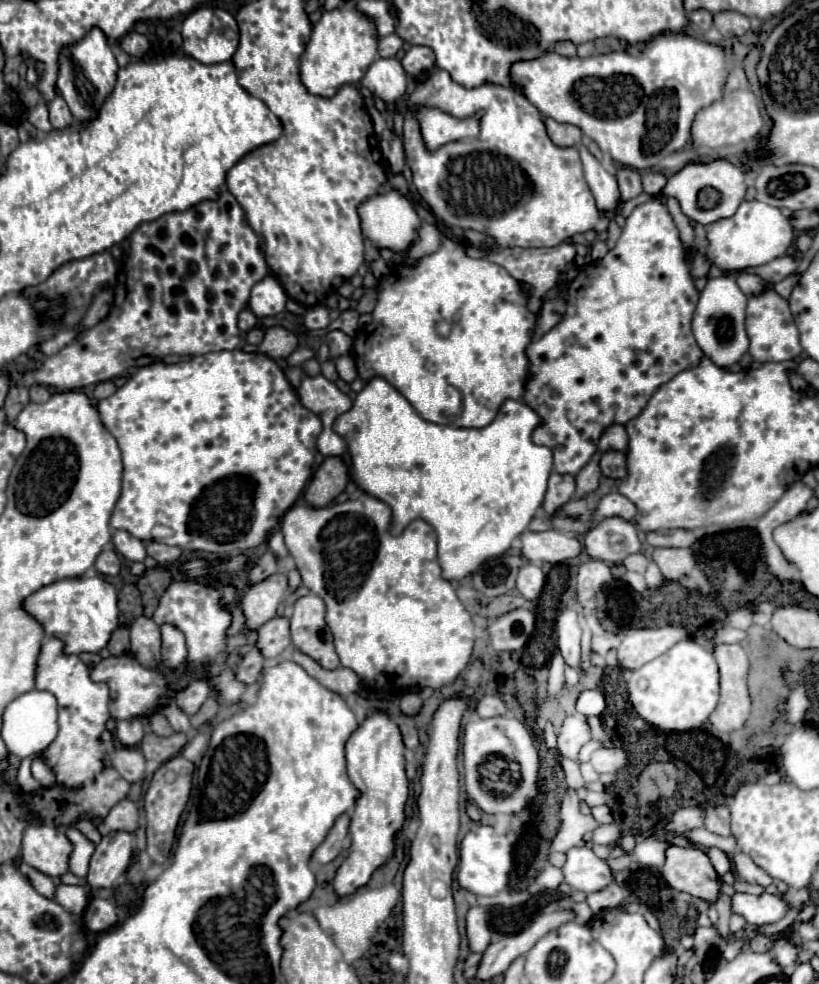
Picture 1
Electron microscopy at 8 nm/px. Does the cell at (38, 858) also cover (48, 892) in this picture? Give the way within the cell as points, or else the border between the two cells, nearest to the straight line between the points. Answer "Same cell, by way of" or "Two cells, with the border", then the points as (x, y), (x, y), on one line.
Two cells, with the border (19, 861), (26, 862), (28, 865), (39, 870), (39, 872), (56, 880)

